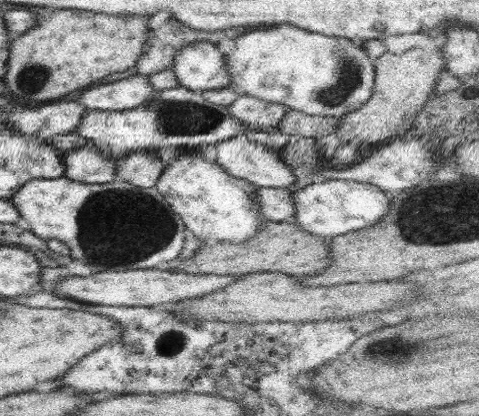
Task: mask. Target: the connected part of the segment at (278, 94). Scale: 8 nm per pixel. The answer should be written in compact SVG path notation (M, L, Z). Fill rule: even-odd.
M280 24L278 26L253 28L247 33L241 34L235 38L235 48L227 54L223 54L229 74L231 74L231 89L239 95L246 95L258 98L266 102L277 102L283 104L292 110L299 110L304 114L312 114L314 116L338 116L342 117L345 114L358 110L373 94L373 89L376 84L375 65L372 63L372 58L368 57L362 46L356 46L350 39L344 37L332 37L325 34L310 32L290 24Z

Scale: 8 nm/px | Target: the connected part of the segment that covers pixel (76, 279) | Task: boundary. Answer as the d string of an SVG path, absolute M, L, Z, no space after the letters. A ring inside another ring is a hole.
M165 267L154 269L113 270L92 273L90 276L72 276L62 279L55 292L60 298L70 298L86 304L102 306L152 307L168 302L177 303L186 299L198 298L220 290L237 279L236 276L216 274L188 274L176 272Z

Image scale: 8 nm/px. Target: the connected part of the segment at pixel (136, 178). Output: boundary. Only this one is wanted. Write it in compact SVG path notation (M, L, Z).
M146 151L117 158L115 165L115 173L119 180L142 188L154 187L165 167L156 153L146 153Z

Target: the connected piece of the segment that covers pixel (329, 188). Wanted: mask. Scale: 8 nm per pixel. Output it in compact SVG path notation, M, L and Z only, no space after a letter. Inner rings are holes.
M318 180L292 193L295 211L291 222L320 238L334 238L377 223L388 214L390 202L381 188L356 180Z

